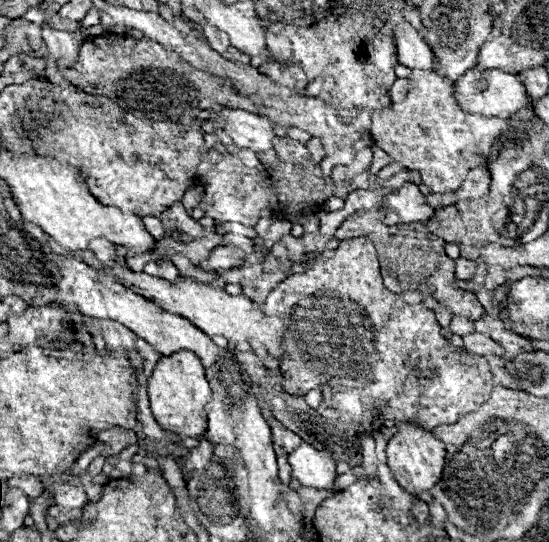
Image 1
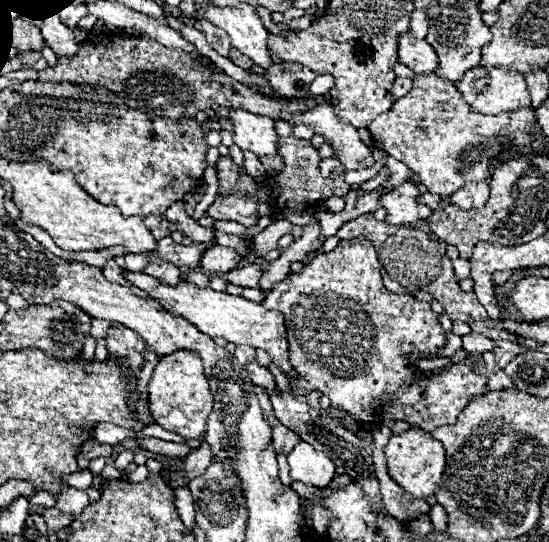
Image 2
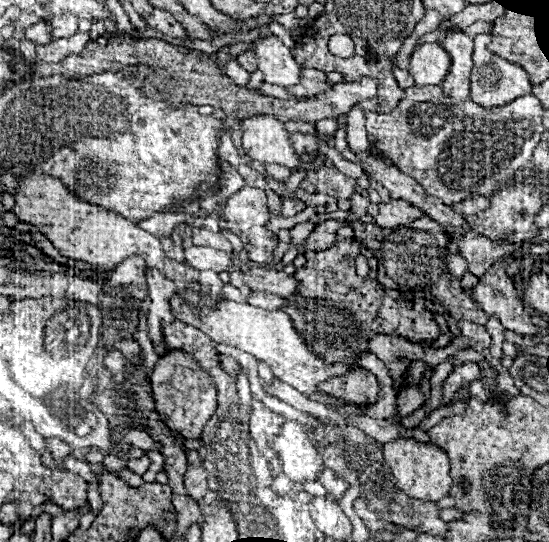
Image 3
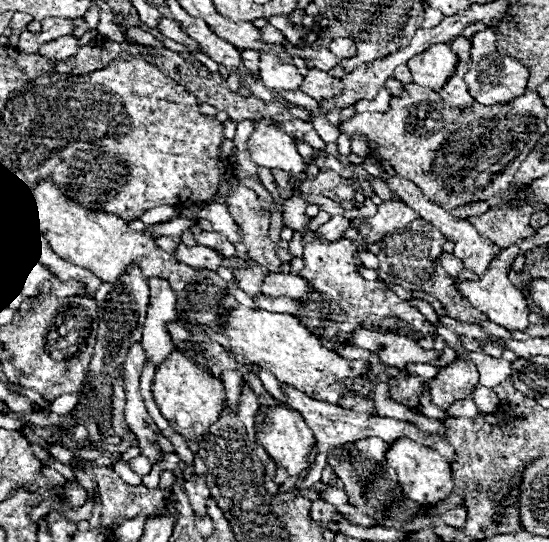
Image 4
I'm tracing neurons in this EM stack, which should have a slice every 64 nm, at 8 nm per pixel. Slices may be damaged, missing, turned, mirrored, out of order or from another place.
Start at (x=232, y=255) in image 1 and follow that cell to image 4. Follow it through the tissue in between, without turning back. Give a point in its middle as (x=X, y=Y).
(x=201, y=257)

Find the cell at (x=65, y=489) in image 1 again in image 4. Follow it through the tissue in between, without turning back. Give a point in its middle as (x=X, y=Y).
(x=62, y=530)

